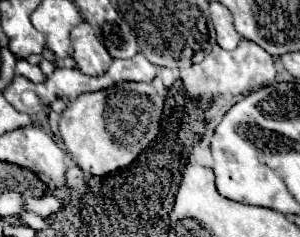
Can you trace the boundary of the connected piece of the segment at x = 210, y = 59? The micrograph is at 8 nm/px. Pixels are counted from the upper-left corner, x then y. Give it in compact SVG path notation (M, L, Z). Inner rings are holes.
M241 40L241 44L235 50L223 50L219 46L213 46L211 54L203 62L193 64L191 68L187 68L187 70L181 72L181 80L183 80L185 88L187 88L187 94L191 98L213 100L213 104L221 96L249 94L251 88L271 84L273 78L275 78L273 56L267 54L261 46L257 46L251 40Z

